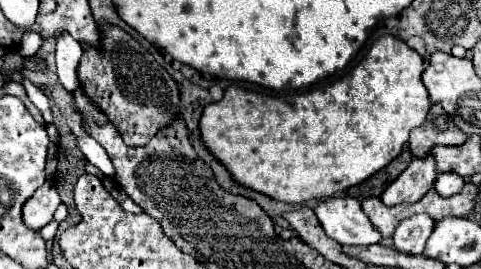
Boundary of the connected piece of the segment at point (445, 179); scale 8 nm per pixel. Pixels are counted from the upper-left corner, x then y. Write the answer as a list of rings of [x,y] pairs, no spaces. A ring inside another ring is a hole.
[[[439,174],[437,182],[435,182],[435,190],[439,196],[443,198],[451,198],[455,194],[459,194],[465,186],[465,180],[459,178],[459,174]]]

